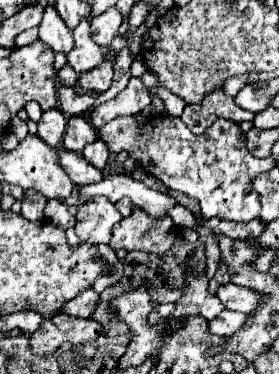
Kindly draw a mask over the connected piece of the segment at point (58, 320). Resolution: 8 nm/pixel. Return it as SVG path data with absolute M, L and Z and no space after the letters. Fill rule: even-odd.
M68 314L52 316L44 320L40 328L30 336L30 348L36 356L54 354L62 344L80 346L84 342L96 340L100 336L100 322L94 320L80 320Z

